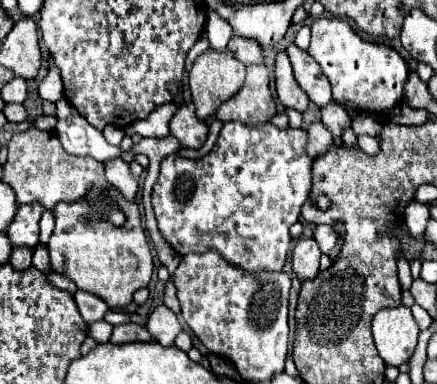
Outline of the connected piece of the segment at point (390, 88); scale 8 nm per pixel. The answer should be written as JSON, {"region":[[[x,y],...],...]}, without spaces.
{"region":[[[321,16],[313,22],[309,54],[317,60],[323,74],[329,78],[333,102],[339,106],[351,104],[361,112],[385,114],[403,100],[403,86],[409,76],[407,62],[395,48],[361,40],[341,18]]]}

